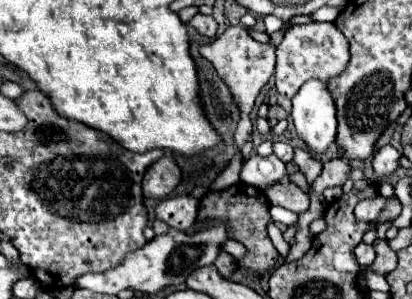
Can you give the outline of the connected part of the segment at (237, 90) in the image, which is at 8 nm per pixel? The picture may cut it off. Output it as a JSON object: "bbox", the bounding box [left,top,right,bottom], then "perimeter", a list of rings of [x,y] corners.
{"bbox":[200,25,276,149],"perimeter":[[[240,25],[229,26],[214,43],[200,47],[202,57],[208,59],[214,65],[216,73],[228,85],[228,89],[232,93],[232,99],[236,101],[236,105],[240,109],[240,121],[238,121],[238,127],[236,127],[236,133],[234,133],[234,141],[236,141],[238,149],[246,143],[246,139],[248,139],[248,135],[252,131],[250,111],[254,107],[254,101],[256,101],[260,89],[268,83],[270,75],[274,73],[274,65],[276,65],[274,51],[276,49],[270,43],[260,45],[260,43],[252,41],[252,37],[250,37],[246,28]]]}

